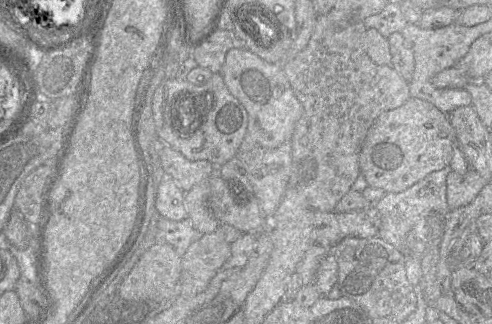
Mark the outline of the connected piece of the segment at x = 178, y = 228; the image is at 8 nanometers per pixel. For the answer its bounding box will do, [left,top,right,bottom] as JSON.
[155,217,203,258]

